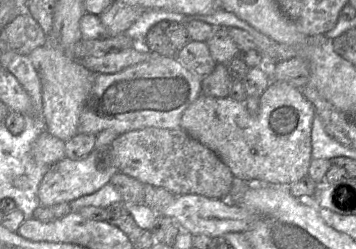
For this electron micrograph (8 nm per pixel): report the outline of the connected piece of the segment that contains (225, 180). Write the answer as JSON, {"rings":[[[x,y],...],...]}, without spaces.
{"rings":[[[144,128],[118,135],[111,144],[118,171],[144,185],[162,187],[173,195],[197,194],[223,199],[232,187],[233,174],[209,148],[182,129]]]}

